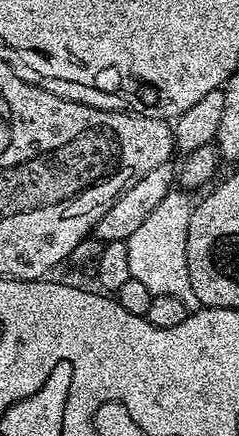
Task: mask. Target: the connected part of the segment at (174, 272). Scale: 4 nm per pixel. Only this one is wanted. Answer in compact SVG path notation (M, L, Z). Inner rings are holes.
M173 189L168 192L166 198L158 203L157 207L146 217L145 222L134 231L127 242L129 252L129 266L132 277L138 279L140 283L149 288L153 296L173 295L187 307L189 312L196 312L202 306L200 300L194 292L194 287L190 283L189 263L188 263L188 235L189 221L192 218L194 203L187 192L180 189Z

